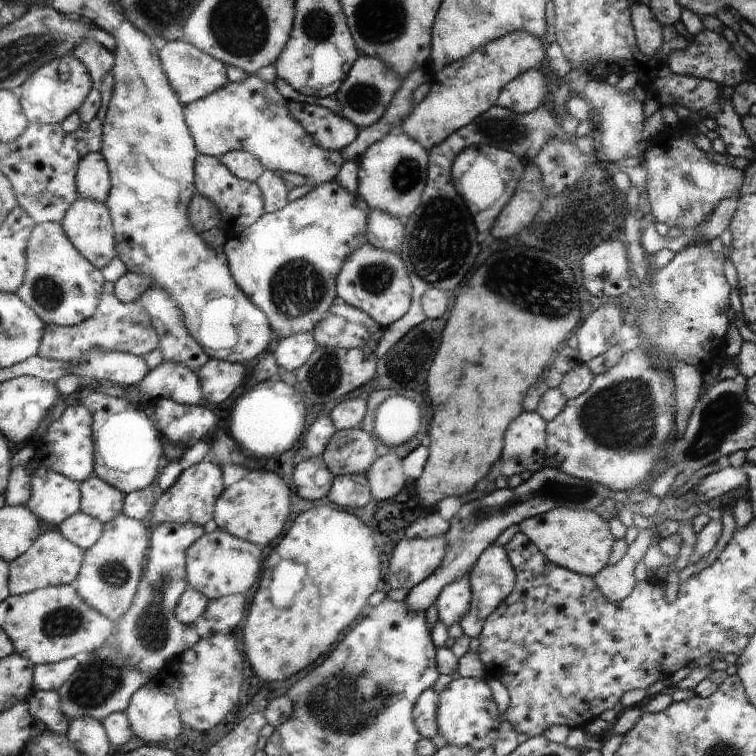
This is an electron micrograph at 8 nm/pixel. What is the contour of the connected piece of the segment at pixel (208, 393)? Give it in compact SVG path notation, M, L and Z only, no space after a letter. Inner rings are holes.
M209 360L197 374L199 374L199 380L203 382L205 402L219 406L219 404L225 404L225 400L231 398L233 392L243 384L245 376L251 374L251 366Z

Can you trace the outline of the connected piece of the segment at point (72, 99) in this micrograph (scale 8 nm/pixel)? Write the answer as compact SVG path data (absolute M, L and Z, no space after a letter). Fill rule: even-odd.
M63 54L59 58L51 58L35 72L31 72L27 84L15 90L15 94L23 102L27 122L61 124L69 114L79 114L79 108L83 108L83 102L87 100L87 96L91 96L93 86L95 82L91 80L91 70L87 70L87 66L75 54Z

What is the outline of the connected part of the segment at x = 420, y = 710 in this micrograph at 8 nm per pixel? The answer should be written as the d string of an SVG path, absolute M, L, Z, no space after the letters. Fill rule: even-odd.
M431 688L423 692L419 704L415 706L415 724L427 740L433 740L439 734L439 710L443 706L441 702L441 694Z

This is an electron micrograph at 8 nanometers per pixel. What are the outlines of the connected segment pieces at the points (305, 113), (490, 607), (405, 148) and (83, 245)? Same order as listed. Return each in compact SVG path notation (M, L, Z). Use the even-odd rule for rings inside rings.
M287 100L287 110L291 118L307 130L313 142L319 148L329 150L329 152L345 150L361 134L359 126L355 126L343 116L333 114L321 104L297 104L297 102Z
M491 546L481 554L477 566L471 572L471 588L475 596L471 600L471 608L467 610L467 616L463 616L461 620L461 630L465 636L469 638L483 636L483 626L487 624L487 618L491 616L491 612L495 612L495 608L499 608L499 604L503 604L503 600L507 600L507 596L511 596L511 592L515 590L515 582L517 582L517 574L509 562L509 554L503 548Z
M393 132L385 136L381 142L373 144L365 156L359 160L359 196L365 198L369 208L377 208L383 212L389 212L395 218L409 218L421 204L423 192L427 192L427 176L429 176L429 164L431 164L431 154L415 142L409 134L405 132Z
M79 198L71 208L67 210L67 216L63 218L63 230L67 238L71 238L71 244L91 262L95 268L103 270L111 260L119 258L119 246L115 244L115 222L111 218L111 210L107 208L107 202L91 200L91 198Z

